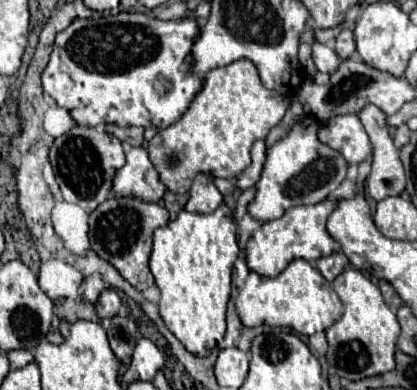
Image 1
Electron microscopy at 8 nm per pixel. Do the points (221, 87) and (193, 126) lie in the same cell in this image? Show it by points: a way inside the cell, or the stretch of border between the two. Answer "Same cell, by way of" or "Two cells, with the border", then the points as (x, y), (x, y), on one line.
Same cell, by way of (204, 117)

